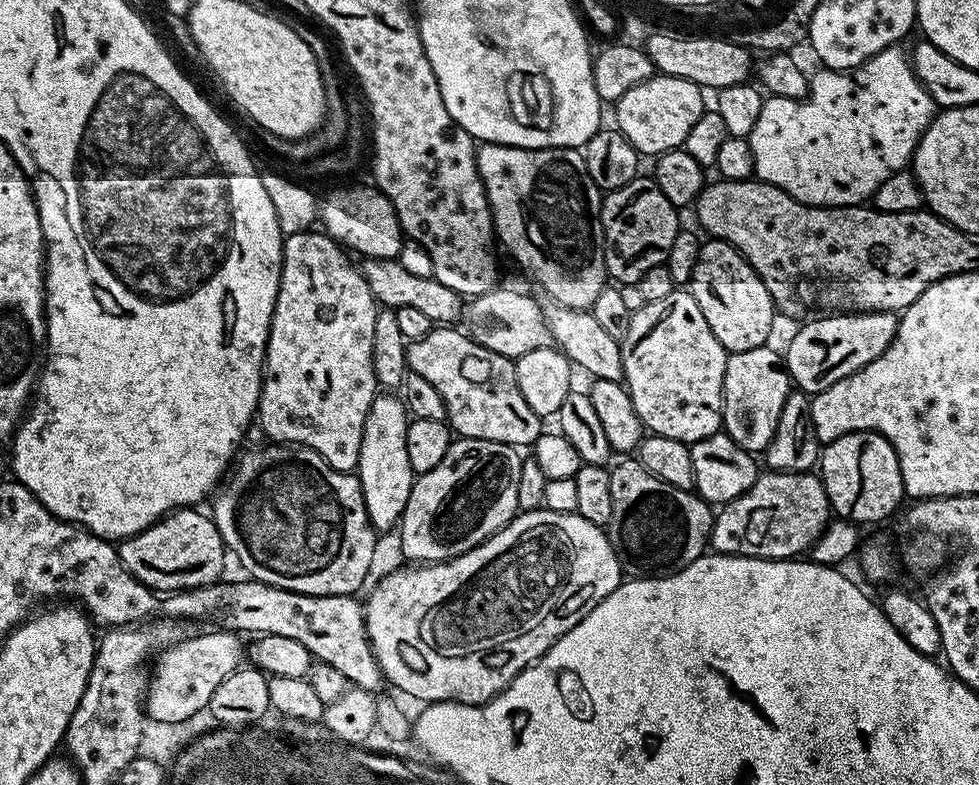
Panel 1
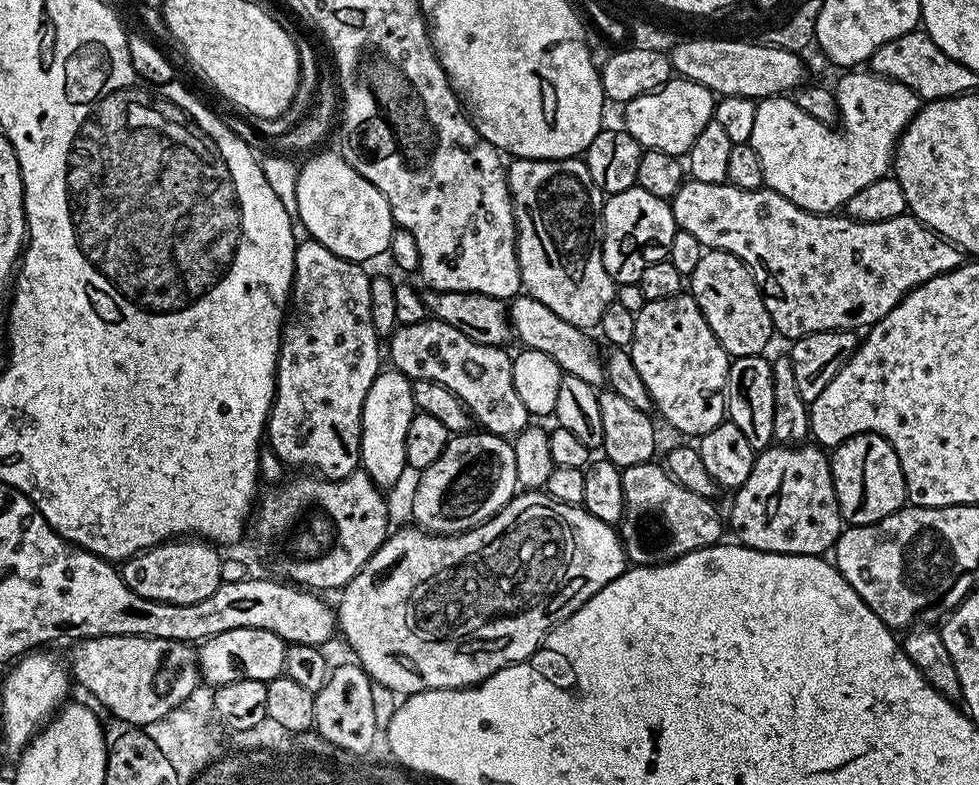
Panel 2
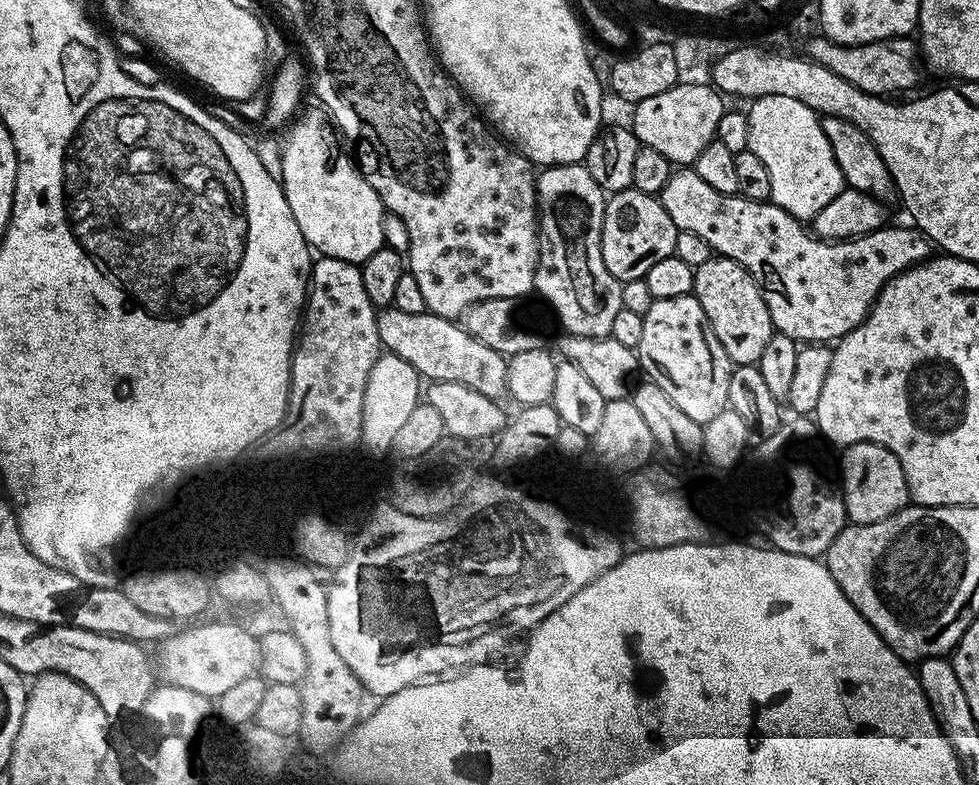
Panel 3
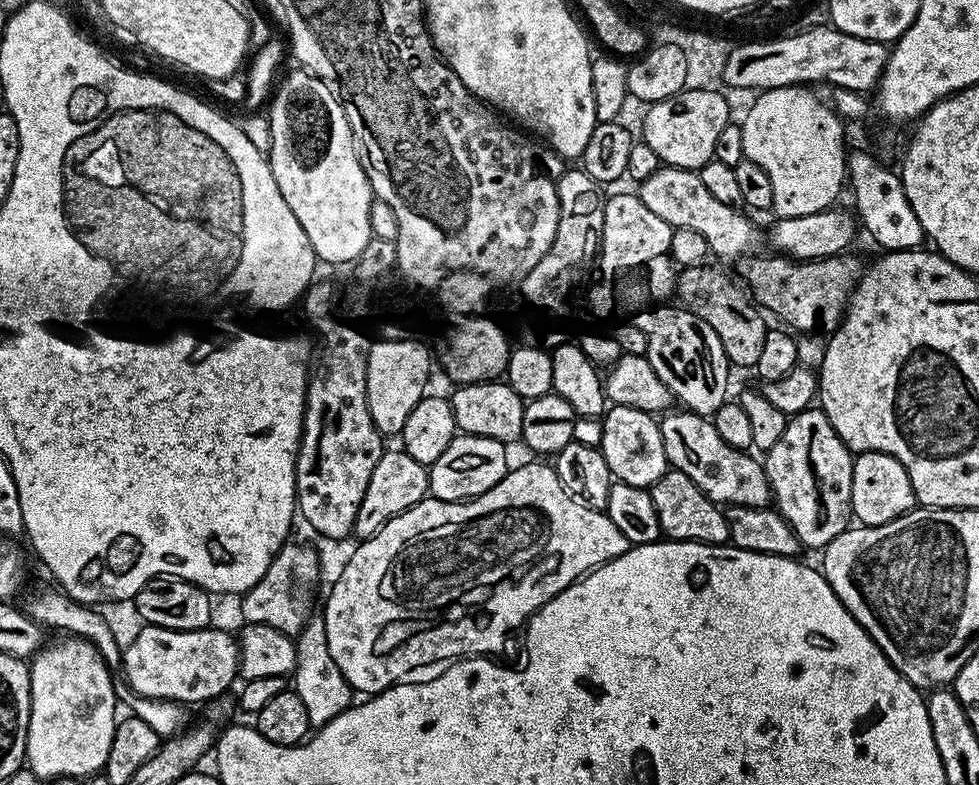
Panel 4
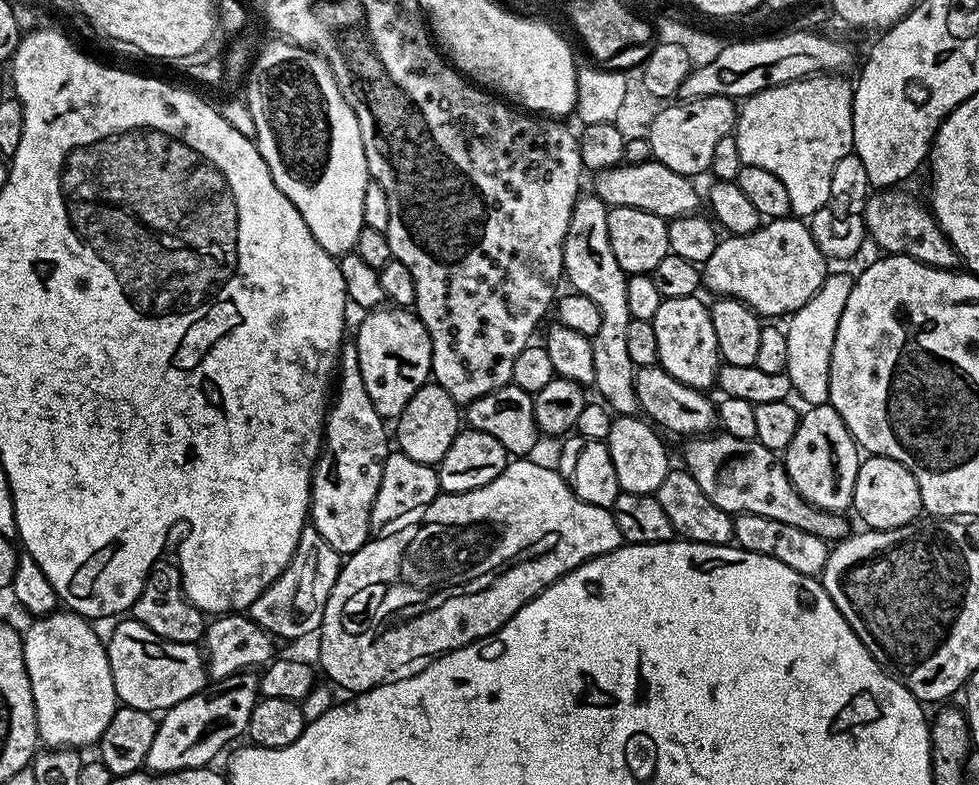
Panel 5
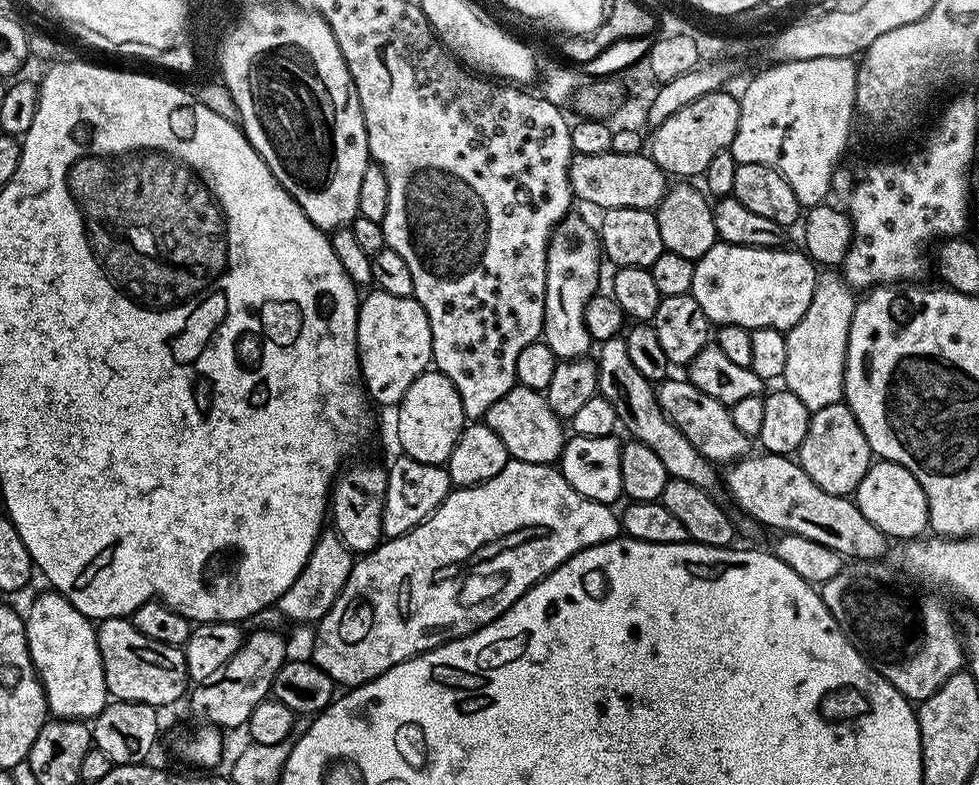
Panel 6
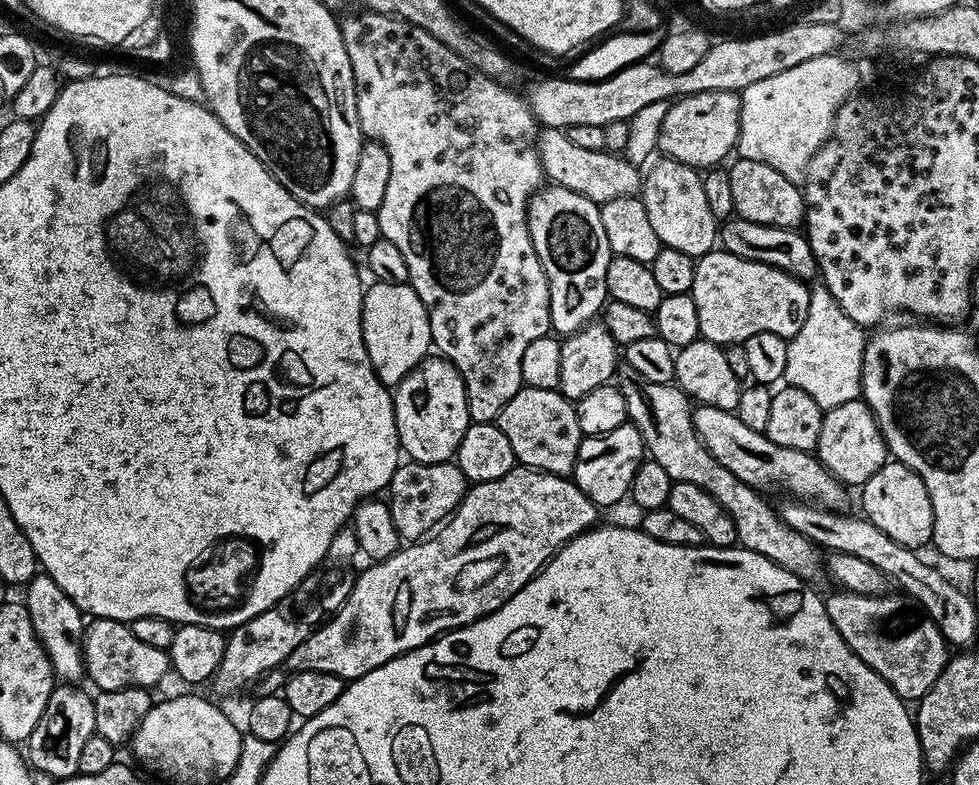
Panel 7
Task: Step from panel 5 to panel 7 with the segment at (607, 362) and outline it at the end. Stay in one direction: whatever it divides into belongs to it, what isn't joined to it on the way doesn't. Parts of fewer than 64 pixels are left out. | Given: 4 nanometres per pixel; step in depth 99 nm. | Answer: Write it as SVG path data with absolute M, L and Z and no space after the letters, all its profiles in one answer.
M627 366L619 369L618 387L622 390L622 398L626 398L628 420L642 434L647 455L658 462L666 474L670 474L672 481L694 482L694 486L702 486L706 494L714 497L726 510L726 514L734 518L736 544L739 547L770 558L770 562L782 566L805 582L825 579L826 560L821 549L781 520L777 509L771 508L760 497L763 495L757 489L734 478L734 474L730 474L730 470L726 470L726 466L719 464L710 450L706 450L692 421L693 401L681 388L676 387L675 383L646 382L646 378Z

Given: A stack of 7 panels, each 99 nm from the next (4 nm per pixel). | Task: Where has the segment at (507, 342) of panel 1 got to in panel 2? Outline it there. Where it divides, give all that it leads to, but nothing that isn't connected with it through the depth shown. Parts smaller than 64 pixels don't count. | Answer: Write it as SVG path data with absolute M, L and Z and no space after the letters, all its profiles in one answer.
M521 294L515 299L511 301L510 304L510 323L512 326L512 330L515 336L515 339L518 341L521 340L521 345L524 348L533 348L534 350L542 350L542 354L550 354L550 358L554 358L554 362L558 362L558 366L560 367L561 373L566 376L573 376L574 378L582 378L582 382L586 382L590 385L590 387L599 389L601 385L605 383L606 380L606 360L605 357L602 355L600 356L600 352L596 349L596 344L594 341L591 340L589 333L585 331L583 328L579 328L578 326L570 326L570 322L566 322L566 318L558 318L558 314L554 314L554 310L550 310L550 306L542 306L542 302L538 302L532 296L527 294Z

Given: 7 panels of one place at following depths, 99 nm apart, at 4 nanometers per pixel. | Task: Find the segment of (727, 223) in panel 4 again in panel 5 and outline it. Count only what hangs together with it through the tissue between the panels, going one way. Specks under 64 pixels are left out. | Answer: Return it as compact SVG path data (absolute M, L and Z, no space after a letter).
M650 159L641 164L625 164L623 162L615 168L607 168L595 173L595 195L599 196L605 204L613 208L630 206L638 210L646 210L665 222L677 220L680 216L690 216L697 211L696 188L691 179L666 166L657 160Z

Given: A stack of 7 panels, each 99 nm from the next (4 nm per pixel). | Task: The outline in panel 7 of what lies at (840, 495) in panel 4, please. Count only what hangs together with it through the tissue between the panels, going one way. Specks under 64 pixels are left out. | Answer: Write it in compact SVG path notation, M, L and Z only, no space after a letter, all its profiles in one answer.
M860 398L825 411L822 418L822 434L818 434L818 446L814 455L828 473L845 486L863 486L890 460L890 453L884 436L880 433L878 422Z

